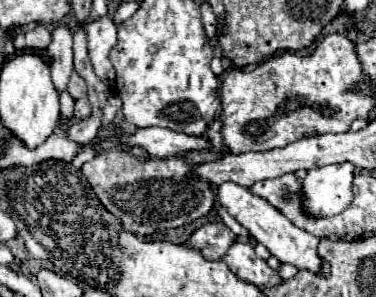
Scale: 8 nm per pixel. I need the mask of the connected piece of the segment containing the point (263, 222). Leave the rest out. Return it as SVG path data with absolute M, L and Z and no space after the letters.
M221 184L217 188L217 200L219 204L243 226L249 230L249 234L263 244L279 262L293 264L297 270L309 270L315 276L321 274L321 258L317 254L319 238L293 226L277 208L273 208L267 200L261 200L259 196L253 196L247 188L241 188L237 184Z

